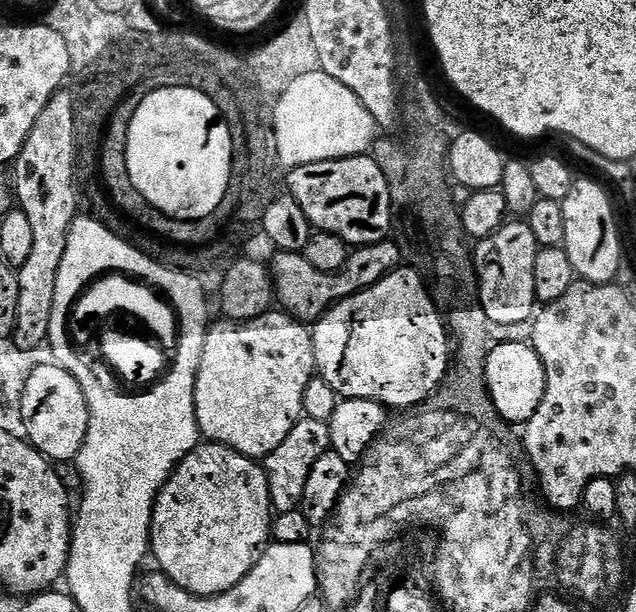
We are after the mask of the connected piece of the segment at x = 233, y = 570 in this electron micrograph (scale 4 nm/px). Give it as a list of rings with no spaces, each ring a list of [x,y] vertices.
[[[201,442],[160,489],[152,509],[150,556],[156,559],[155,567],[182,586],[182,590],[195,596],[220,596],[238,586],[260,561],[260,553],[270,540],[273,519],[274,509],[263,467],[253,457],[244,456],[225,444]]]

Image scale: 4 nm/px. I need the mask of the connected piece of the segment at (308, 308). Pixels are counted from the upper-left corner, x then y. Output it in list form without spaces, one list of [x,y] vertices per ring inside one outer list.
[[[395,239],[380,240],[377,244],[366,244],[349,251],[343,269],[337,272],[323,272],[312,266],[307,258],[298,252],[276,252],[270,260],[270,271],[274,285],[274,296],[279,307],[301,322],[315,322],[325,312],[347,296],[374,286],[389,272],[395,272],[402,264],[402,248]]]

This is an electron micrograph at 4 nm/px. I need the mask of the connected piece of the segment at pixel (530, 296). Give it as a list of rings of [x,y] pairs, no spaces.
[[[505,222],[493,236],[488,236],[475,245],[474,259],[476,276],[480,279],[480,301],[486,310],[489,325],[513,324],[533,319],[538,304],[534,290],[537,251],[536,239],[526,222]]]

